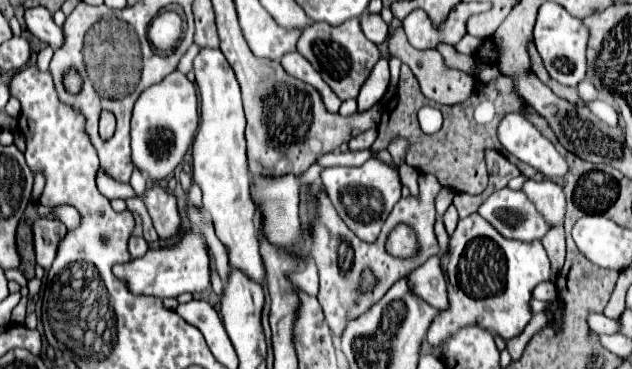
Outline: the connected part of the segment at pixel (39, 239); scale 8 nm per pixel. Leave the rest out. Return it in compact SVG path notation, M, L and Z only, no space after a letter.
M38 218L32 224L32 234L34 234L34 254L36 262L48 270L52 266L52 260L56 258L56 248L58 242L66 236L66 226L58 220L48 220L48 218Z

